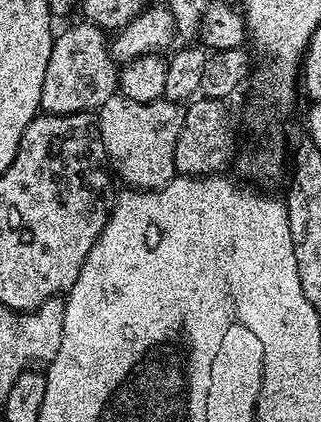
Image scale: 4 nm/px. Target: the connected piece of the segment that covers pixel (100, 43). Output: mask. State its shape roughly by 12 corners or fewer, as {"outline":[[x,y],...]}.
{"outline":[[106,32],[53,40],[41,111],[93,113],[118,94]]}

